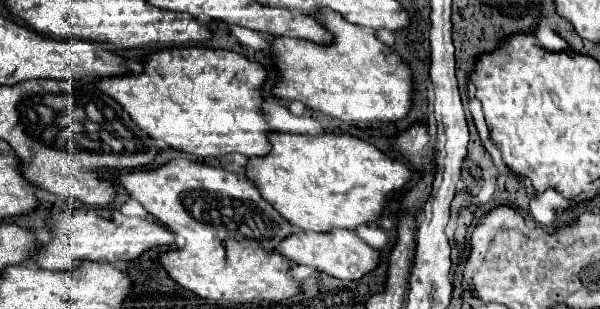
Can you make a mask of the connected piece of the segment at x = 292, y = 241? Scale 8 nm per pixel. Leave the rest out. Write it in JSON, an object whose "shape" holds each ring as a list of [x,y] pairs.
{"shape":[[[335,228],[335,232],[293,232],[291,236],[287,236],[287,240],[281,240],[277,252],[289,262],[307,264],[341,280],[359,280],[359,276],[371,272],[379,260],[379,252],[375,248],[365,244],[351,230],[343,228]]]}

